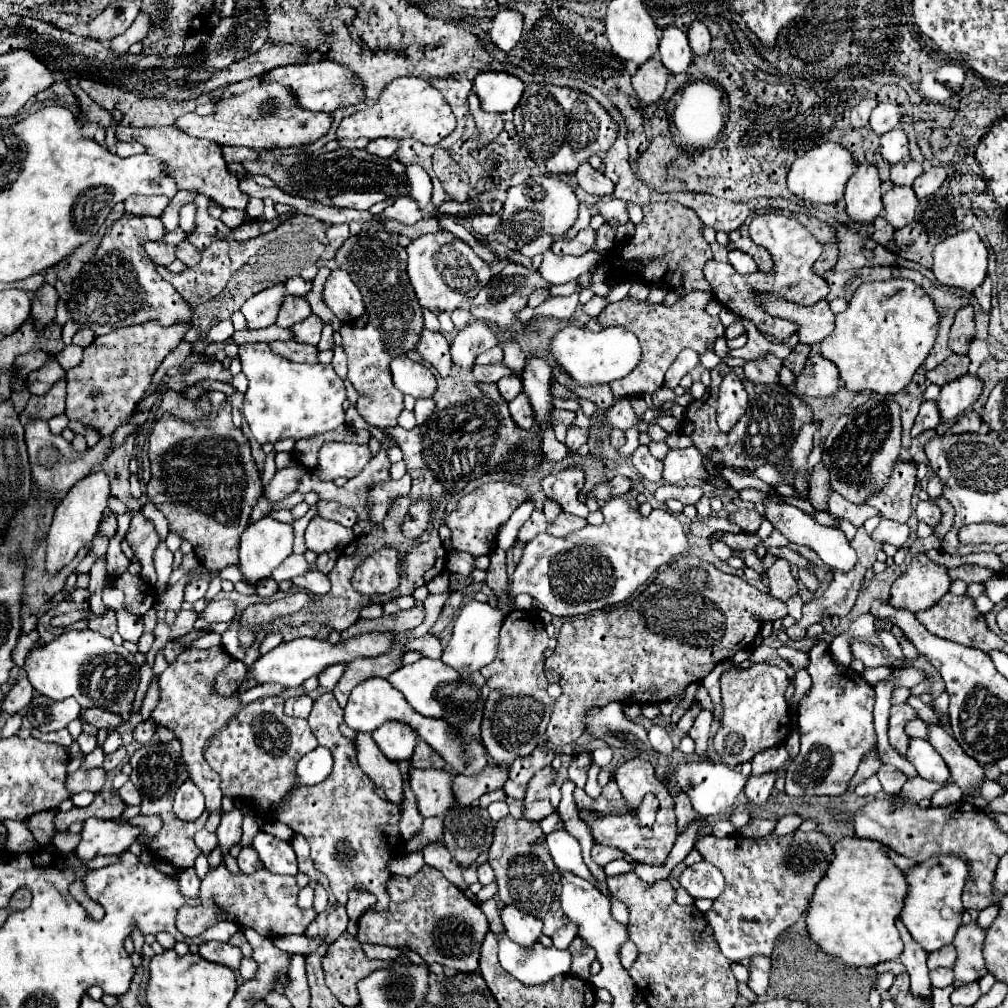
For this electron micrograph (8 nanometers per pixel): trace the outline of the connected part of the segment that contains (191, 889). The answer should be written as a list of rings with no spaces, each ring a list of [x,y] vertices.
[[[193,867],[185,869],[185,871],[179,871],[179,879],[181,879],[181,893],[185,897],[197,897],[199,895],[199,879],[193,871]]]

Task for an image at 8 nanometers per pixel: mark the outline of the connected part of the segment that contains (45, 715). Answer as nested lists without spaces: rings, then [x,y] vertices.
[[[43,695],[33,697],[33,701],[25,709],[25,717],[29,719],[29,723],[41,733],[59,731],[67,727],[73,719],[79,717],[79,713],[79,703],[75,703],[75,699],[65,699],[57,703]]]

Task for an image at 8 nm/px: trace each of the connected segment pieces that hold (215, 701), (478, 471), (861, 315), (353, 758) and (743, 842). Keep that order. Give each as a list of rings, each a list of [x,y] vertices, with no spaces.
[[[191,649],[181,653],[173,663],[169,663],[169,667],[161,673],[159,677],[159,687],[161,687],[161,699],[155,707],[155,711],[151,713],[151,717],[169,727],[171,731],[175,731],[177,739],[181,741],[183,747],[183,761],[185,767],[189,771],[189,777],[195,781],[195,785],[201,789],[201,793],[205,795],[205,803],[207,803],[207,811],[209,813],[223,813],[221,809],[221,789],[219,789],[219,775],[207,765],[205,757],[203,757],[203,749],[207,745],[207,741],[239,711],[239,701],[237,699],[223,699],[217,697],[211,689],[213,677],[229,663],[229,655],[223,649]]]
[[[455,365],[447,379],[441,379],[435,369],[430,369],[437,381],[437,411],[423,427],[415,427],[409,433],[401,427],[389,431],[403,451],[407,473],[413,477],[409,503],[415,503],[415,499],[431,499],[431,503],[443,501],[449,491],[461,491],[469,481],[493,471],[515,445],[531,437],[531,431],[523,431],[511,421],[507,401],[499,395],[497,385],[477,383],[471,369]]]
[[[909,279],[875,281],[861,285],[849,307],[837,315],[835,331],[821,341],[821,355],[837,365],[849,391],[899,393],[913,379],[937,337],[939,315],[931,297]]]
[[[331,691],[315,701],[307,721],[319,745],[329,747],[335,757],[331,775],[319,783],[329,785],[329,791],[291,791],[289,807],[279,813],[279,821],[309,841],[315,869],[329,879],[331,891],[341,905],[347,905],[351,889],[363,889],[379,899],[375,909],[385,911],[389,903],[387,879],[391,879],[387,863],[395,859],[397,853],[403,853],[403,841],[399,839],[401,809],[373,793],[371,779],[359,769],[355,743],[339,731],[343,709],[337,705]]]
[[[799,829],[785,837],[767,835],[761,839],[745,839],[741,835],[719,839],[713,835],[703,835],[697,839],[695,849],[703,855],[705,861],[713,863],[725,877],[725,891],[715,899],[713,907],[705,913],[705,917],[715,931],[715,939],[721,947],[721,953],[735,963],[753,955],[771,955],[777,937],[783,931],[787,931],[787,927],[797,923],[797,919],[803,915],[803,911],[807,909],[807,901],[811,899],[811,893],[827,873],[831,861],[835,859],[835,849],[829,843],[827,835],[823,835],[821,831]]]

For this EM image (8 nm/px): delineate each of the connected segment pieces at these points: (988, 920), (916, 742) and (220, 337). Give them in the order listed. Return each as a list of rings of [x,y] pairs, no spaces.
[[[989,905],[987,909],[979,911],[979,917],[977,917],[977,923],[979,923],[981,927],[985,927],[985,929],[987,929],[987,927],[989,927],[991,923],[993,923],[993,919],[997,917],[997,911],[999,911],[999,909],[997,909],[995,905]]]
[[[911,739],[907,759],[913,763],[917,773],[923,779],[935,781],[935,783],[945,783],[949,775],[949,767],[943,763],[943,757],[931,747],[929,741],[923,739]]]
[[[221,321],[217,325],[213,325],[209,331],[203,333],[203,341],[211,343],[211,341],[229,341],[229,337],[233,335],[233,325],[231,321]]]

